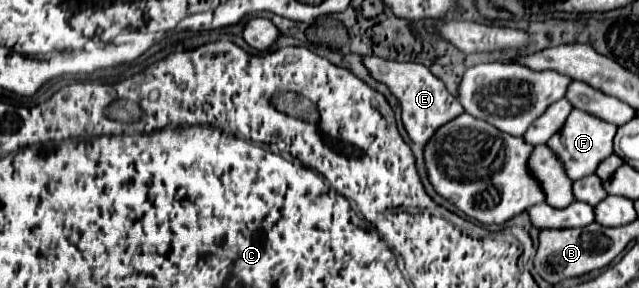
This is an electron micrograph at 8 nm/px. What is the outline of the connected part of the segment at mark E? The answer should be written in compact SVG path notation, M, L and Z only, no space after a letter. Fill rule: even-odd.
M363 56L363 64L369 70L371 78L385 84L391 90L391 94L399 100L403 126L415 144L425 146L425 140L429 140L429 136L433 136L435 128L453 120L453 116L463 114L459 100L453 94L449 94L447 88L441 84L441 80L437 76L433 76L429 72L429 68L425 68L423 64L391 62L391 60L383 60L377 56Z

